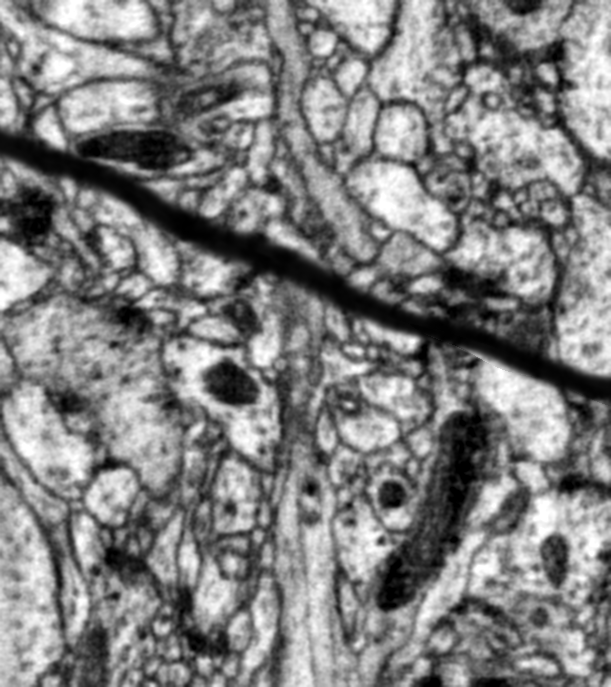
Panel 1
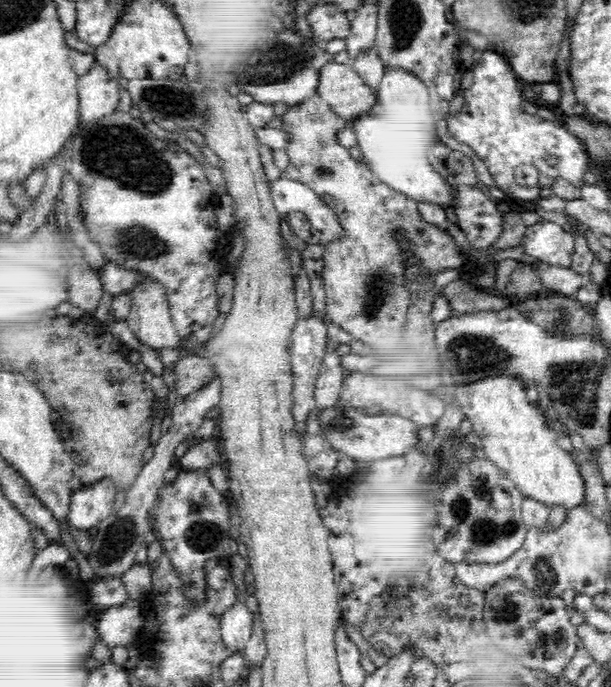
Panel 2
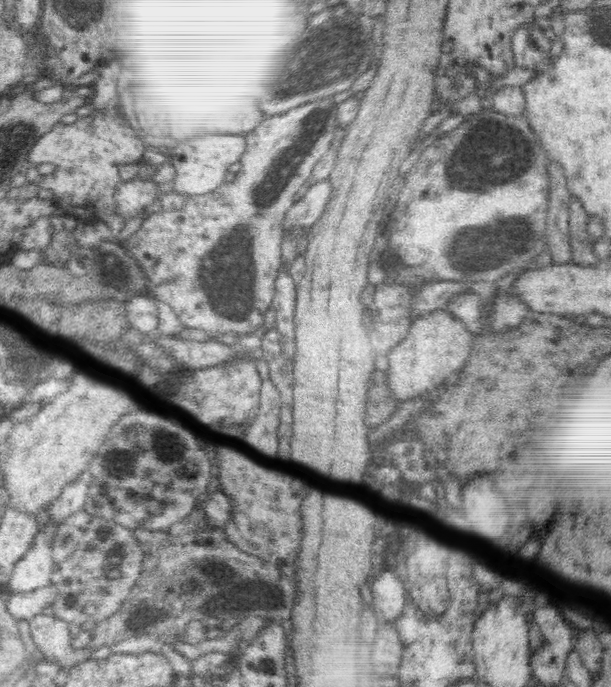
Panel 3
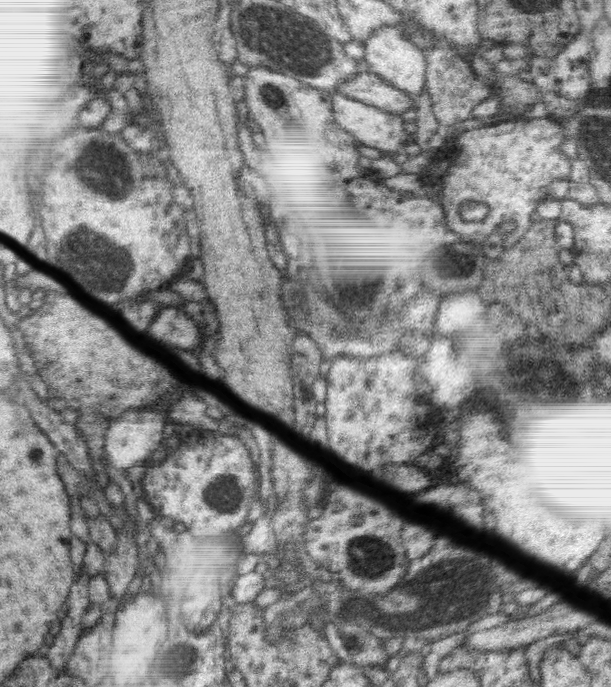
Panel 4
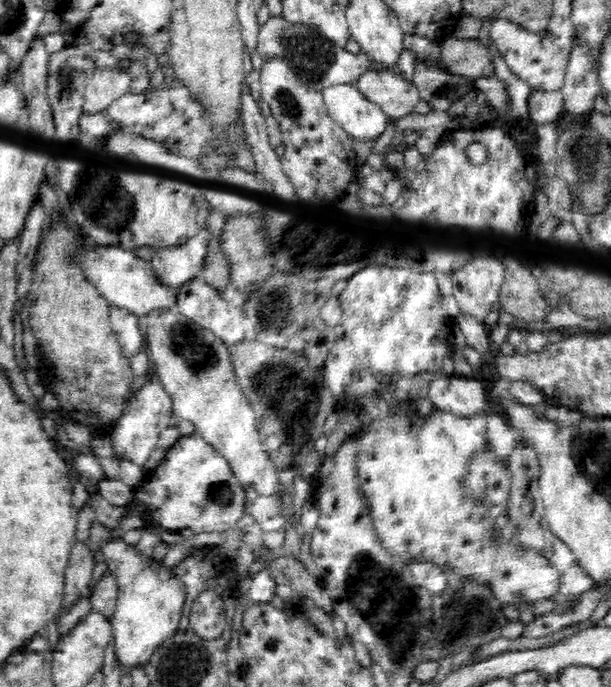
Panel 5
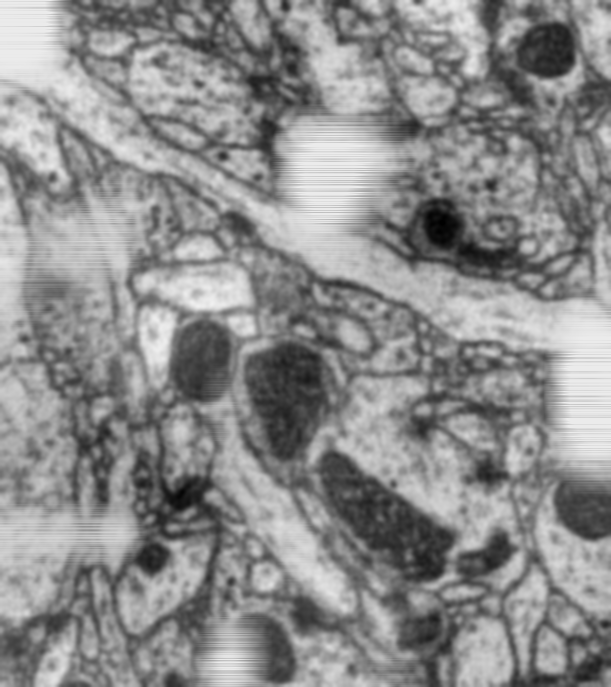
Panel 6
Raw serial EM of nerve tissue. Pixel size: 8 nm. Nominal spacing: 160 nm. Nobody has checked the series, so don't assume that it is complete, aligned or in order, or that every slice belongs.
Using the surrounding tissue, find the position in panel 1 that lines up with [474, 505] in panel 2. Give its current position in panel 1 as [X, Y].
[484, 491]

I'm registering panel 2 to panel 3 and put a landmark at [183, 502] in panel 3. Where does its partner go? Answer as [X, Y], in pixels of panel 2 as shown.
[435, 541]

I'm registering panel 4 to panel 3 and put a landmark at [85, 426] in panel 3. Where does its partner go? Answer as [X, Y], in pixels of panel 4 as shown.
[505, 486]

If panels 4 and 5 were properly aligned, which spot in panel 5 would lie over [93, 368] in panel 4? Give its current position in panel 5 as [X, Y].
[87, 377]

